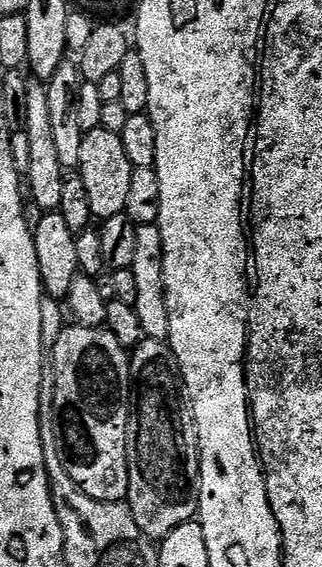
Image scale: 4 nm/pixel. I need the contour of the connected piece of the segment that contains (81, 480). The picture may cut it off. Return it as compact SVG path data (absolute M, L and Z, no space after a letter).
M70 324L70 329L65 329L57 337L57 342L51 345L51 365L57 368L57 386L53 389L52 408L57 410L57 423L61 426L59 448L65 459L65 466L71 475L71 479L91 499L100 501L124 502L129 496L129 471L131 468L131 426L135 421L135 386L133 383L133 366L131 364L131 353L127 346L116 337L115 333L108 327L96 329L86 325Z

